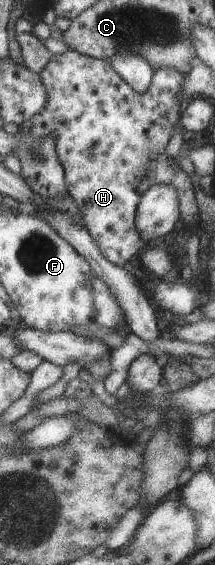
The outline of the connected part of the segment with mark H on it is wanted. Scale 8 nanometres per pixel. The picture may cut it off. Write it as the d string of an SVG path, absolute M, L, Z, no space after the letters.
M68 49L65 53L51 55L49 62L47 62L47 65L39 72L39 75L43 86L46 88L48 101L41 112L30 116L27 121L19 125L19 131L16 135L21 136L25 135L26 132L31 133L32 131L36 131L51 137L55 141L58 159L61 161L62 167L64 168L64 181L68 190L67 194L76 201L77 206L81 210L82 224L93 237L94 243L100 248L102 255L105 256L109 262L123 267L124 264L127 264L127 262L141 250L141 248L145 248L145 243L141 240L135 224L135 211L144 192L149 190L149 187L152 187L153 185L169 185L176 190L181 223L187 222L187 224L197 224L197 222L199 222L199 208L197 207L197 200L195 199L191 176L189 176L179 165L174 164L175 158L172 159L165 153L165 147L172 135L172 128L180 120L182 101L180 97L182 96L182 84L186 79L185 73L182 73L173 67L158 68L153 73L151 84L145 89L145 92L137 92L134 88L129 86L129 83L106 60L96 59L74 51L73 49Z

